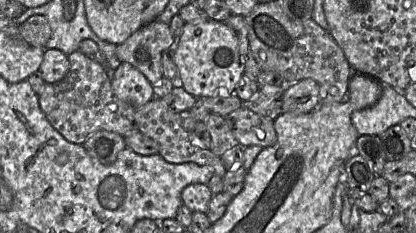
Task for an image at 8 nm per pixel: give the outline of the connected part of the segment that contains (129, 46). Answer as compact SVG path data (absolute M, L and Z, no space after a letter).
M158 19L142 26L116 47L120 62L129 63L155 85L163 77L162 55L175 43L169 25Z

